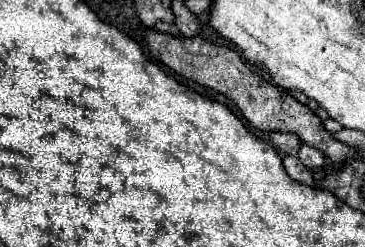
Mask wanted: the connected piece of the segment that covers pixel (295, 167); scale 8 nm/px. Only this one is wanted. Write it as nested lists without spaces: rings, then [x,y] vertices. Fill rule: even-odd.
[[[284,157],[284,167],[288,171],[288,175],[300,183],[306,183],[306,185],[314,185],[314,177],[312,177],[312,171],[306,169],[306,165],[302,165],[298,161],[298,157]]]

